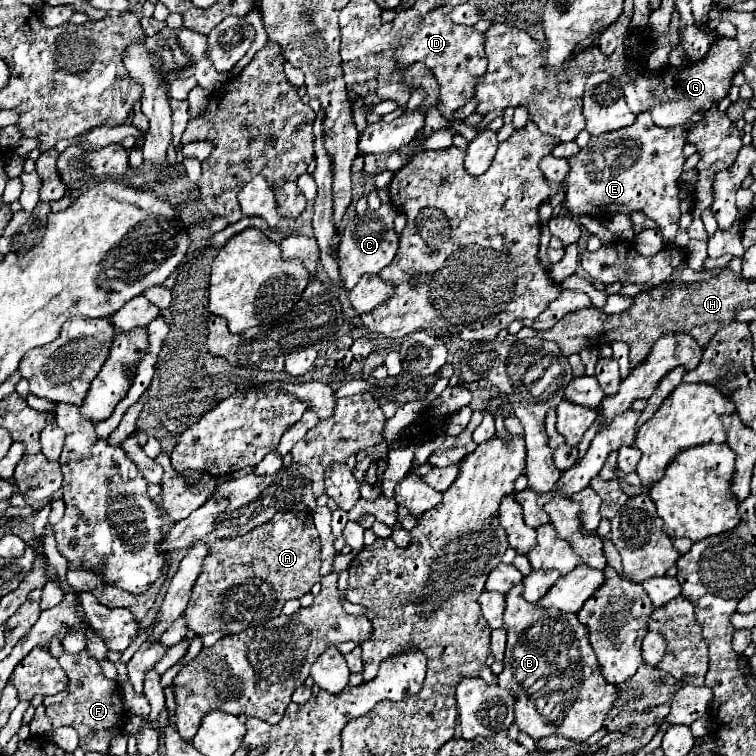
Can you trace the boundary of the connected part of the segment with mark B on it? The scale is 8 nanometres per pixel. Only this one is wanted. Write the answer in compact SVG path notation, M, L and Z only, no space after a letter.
M522 585L506 593L504 627L508 631L508 643L498 685L516 697L514 723L532 739L560 735L584 741L602 729L606 715L618 701L616 687L598 669L586 627L570 617L570 613L558 613L558 609L550 615L548 609L526 603Z

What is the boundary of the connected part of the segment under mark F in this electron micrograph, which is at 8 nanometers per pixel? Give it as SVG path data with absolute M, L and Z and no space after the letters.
M82 649L80 653L62 653L58 657L58 661L70 677L70 689L68 689L68 695L64 697L62 703L46 707L46 713L52 721L52 727L54 729L74 727L80 735L82 751L108 753L112 737L118 735L126 725L126 713L124 713L118 683L104 677L100 663L92 655L88 655L86 649Z

